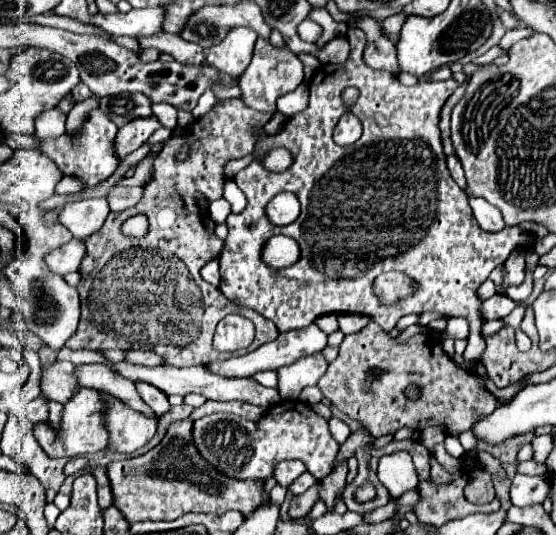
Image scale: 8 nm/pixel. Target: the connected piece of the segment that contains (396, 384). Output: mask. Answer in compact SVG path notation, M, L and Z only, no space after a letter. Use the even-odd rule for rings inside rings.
M375 322L367 324L356 335L346 335L346 339L340 345L338 359L328 365L328 371L318 381L318 387L322 389L324 397L330 399L332 405L336 405L348 417L362 421L362 425L368 427L368 431L374 437L394 433L400 427L410 427L410 429L422 431L430 425L444 429L448 435L456 435L460 431L470 429L470 423L474 423L474 415L490 415L490 411L494 411L496 399L494 399L494 395L490 395L484 389L482 379L476 375L464 375L454 365L454 361L442 351L442 345L433 343L430 336L418 335L408 339L408 343L389 343L391 339ZM374 369L378 369L380 375L376 379L368 379L368 373ZM410 383L418 383L422 387L420 399L414 399L414 401L406 399L404 389Z

